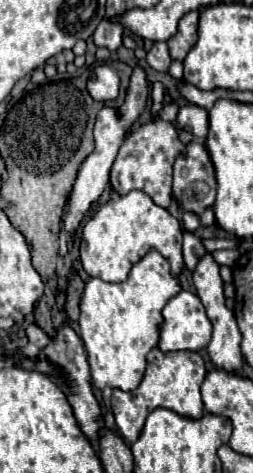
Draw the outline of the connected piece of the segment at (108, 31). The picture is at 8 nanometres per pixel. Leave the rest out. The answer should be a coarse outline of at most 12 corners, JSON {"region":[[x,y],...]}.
{"region":[[107,19],[95,29],[95,45],[117,51],[123,27]]}

